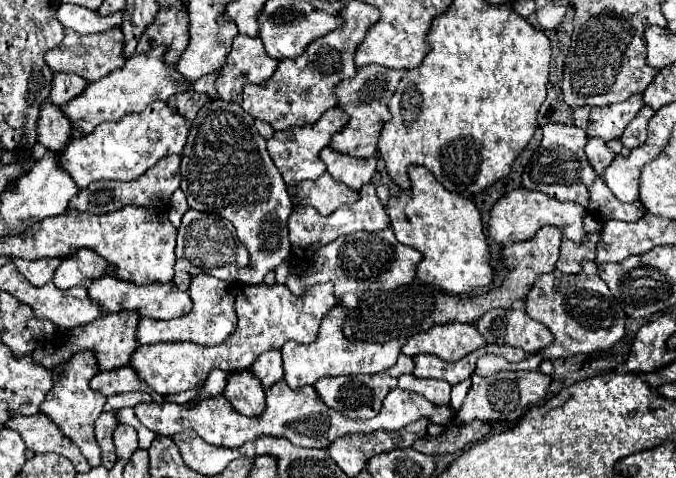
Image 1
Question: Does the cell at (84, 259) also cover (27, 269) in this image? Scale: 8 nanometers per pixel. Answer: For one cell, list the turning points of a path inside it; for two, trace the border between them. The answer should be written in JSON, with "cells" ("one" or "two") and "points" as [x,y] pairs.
{"cells":"two","points":[[52,282],[55,270],[57,270],[57,268],[61,265],[61,259]]}

